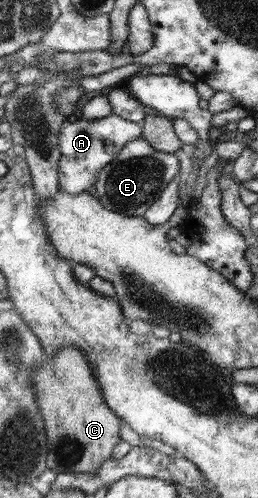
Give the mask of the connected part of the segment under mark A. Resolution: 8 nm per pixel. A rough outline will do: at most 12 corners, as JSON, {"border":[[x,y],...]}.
{"border":[[119,114],[66,120],[60,187],[92,193],[143,126]]}

